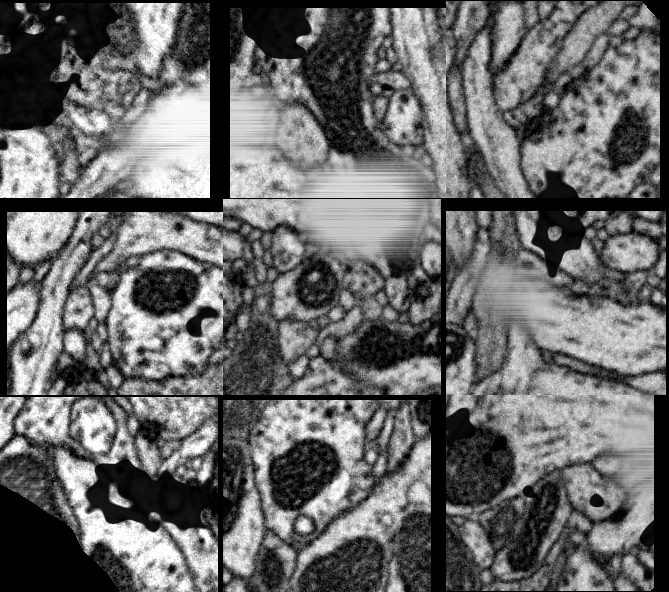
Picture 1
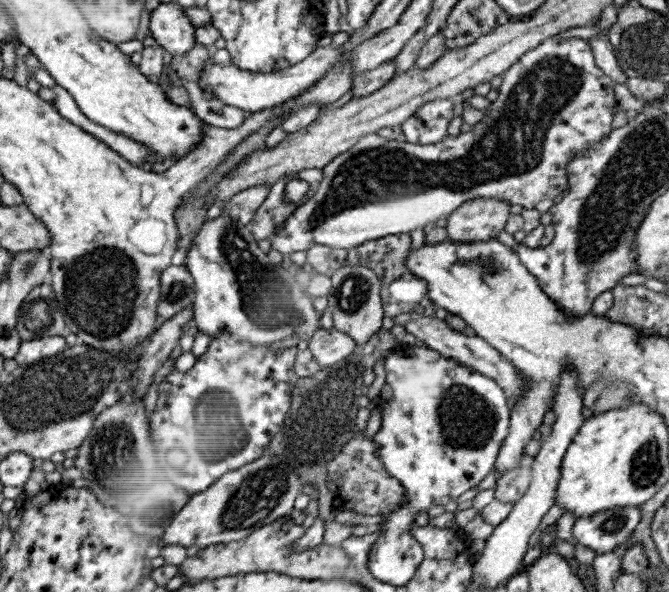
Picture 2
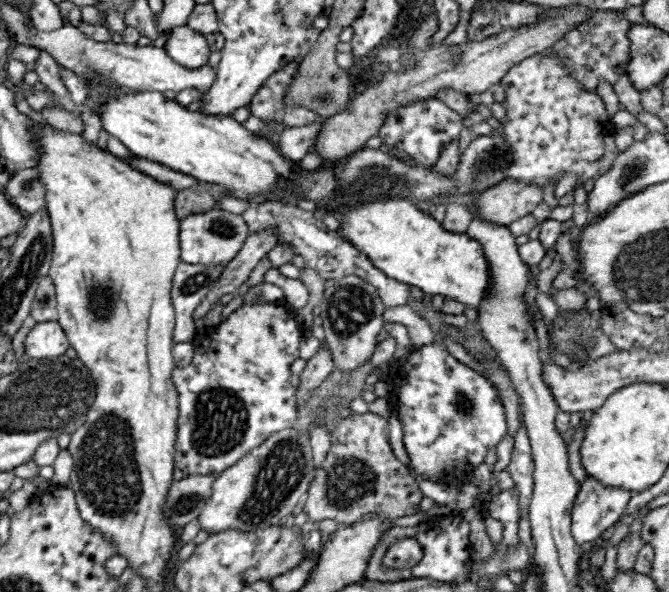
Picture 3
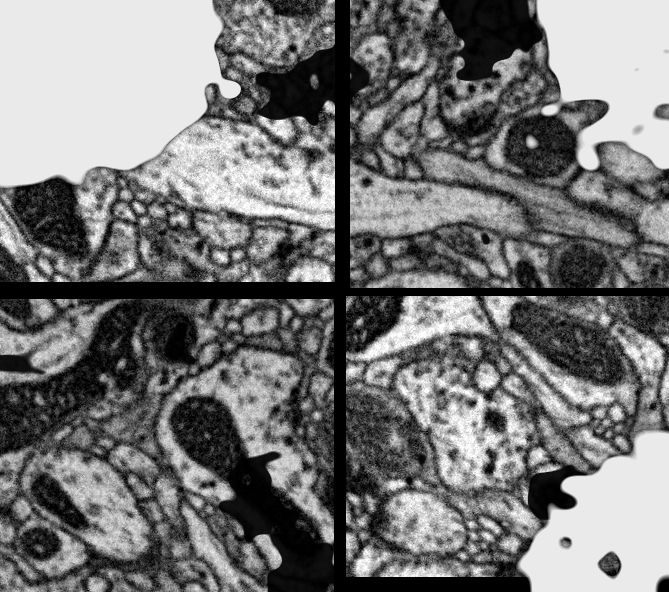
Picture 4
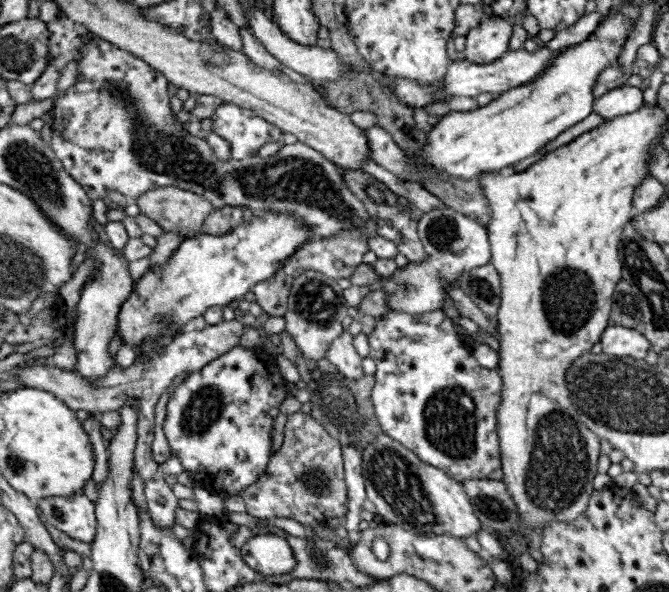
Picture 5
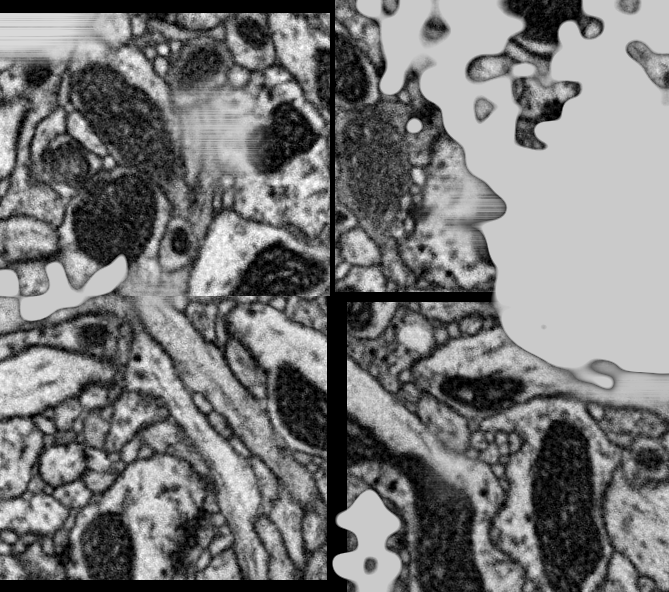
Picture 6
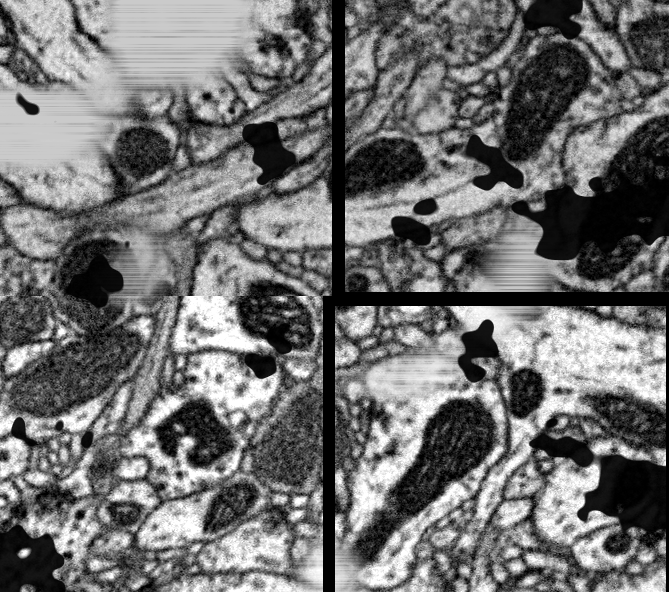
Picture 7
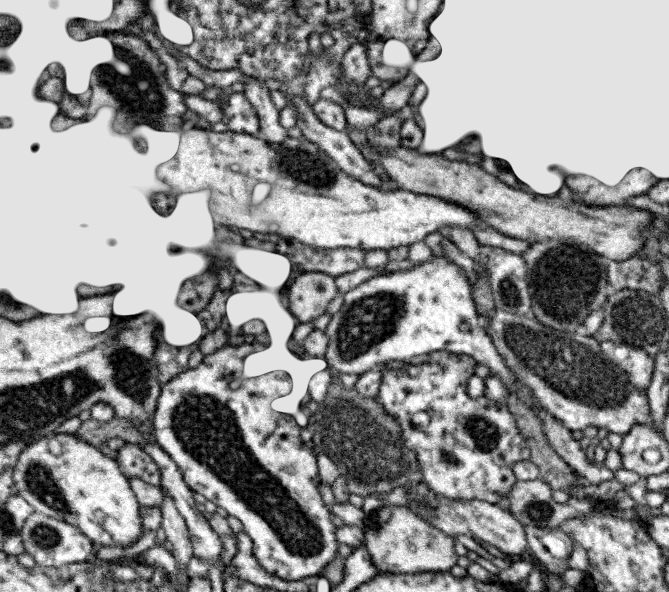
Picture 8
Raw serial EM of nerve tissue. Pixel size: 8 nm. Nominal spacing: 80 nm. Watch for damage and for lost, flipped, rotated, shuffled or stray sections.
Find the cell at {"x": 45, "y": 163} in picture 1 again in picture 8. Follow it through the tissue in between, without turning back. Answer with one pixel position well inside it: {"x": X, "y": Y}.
{"x": 63, "y": 476}

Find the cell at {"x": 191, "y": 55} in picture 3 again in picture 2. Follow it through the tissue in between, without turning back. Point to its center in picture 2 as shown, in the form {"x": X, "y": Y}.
{"x": 169, "y": 24}

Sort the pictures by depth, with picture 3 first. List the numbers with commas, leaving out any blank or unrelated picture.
3, 5, 1, 2, 6, 7, 8, 4

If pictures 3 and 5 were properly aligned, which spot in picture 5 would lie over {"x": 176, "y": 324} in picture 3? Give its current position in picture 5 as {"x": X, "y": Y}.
{"x": 492, "y": 324}

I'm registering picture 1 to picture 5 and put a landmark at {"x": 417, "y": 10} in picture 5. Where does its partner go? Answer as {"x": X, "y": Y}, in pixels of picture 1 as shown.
{"x": 593, "y": 167}

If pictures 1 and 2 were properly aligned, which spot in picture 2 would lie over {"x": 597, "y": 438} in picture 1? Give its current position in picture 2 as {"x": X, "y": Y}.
{"x": 41, "y": 186}

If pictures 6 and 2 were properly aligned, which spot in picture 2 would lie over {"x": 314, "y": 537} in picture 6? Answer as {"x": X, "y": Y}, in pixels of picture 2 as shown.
{"x": 428, "y": 61}

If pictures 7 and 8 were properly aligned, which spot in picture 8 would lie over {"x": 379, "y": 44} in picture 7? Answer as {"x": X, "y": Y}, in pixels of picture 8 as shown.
{"x": 299, "y": 48}

